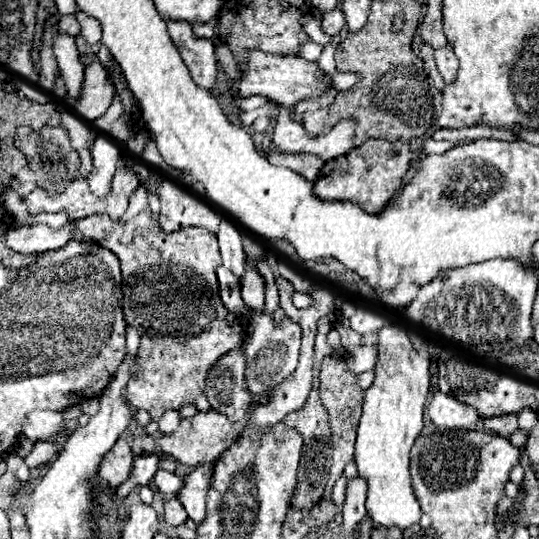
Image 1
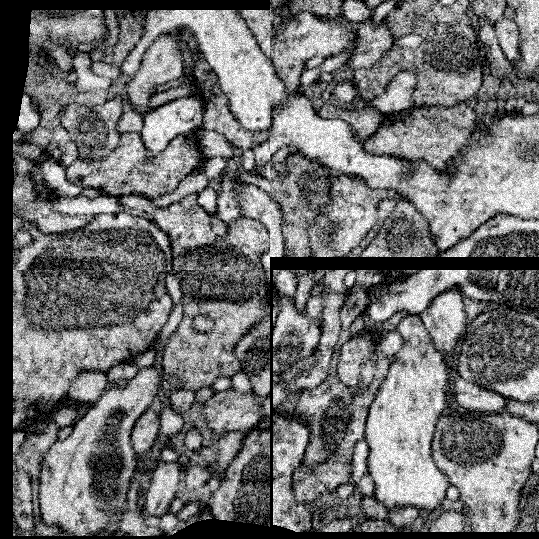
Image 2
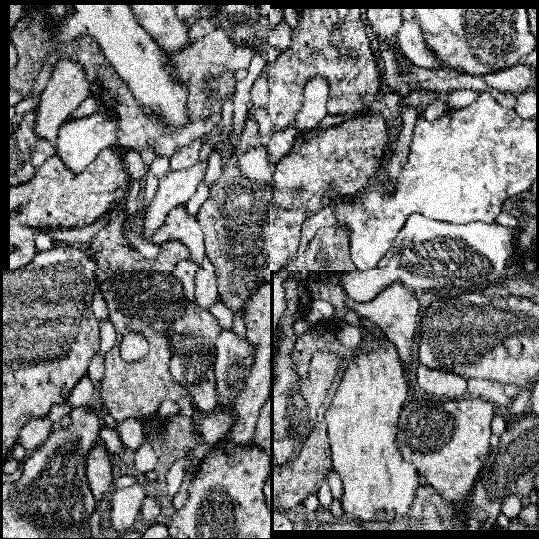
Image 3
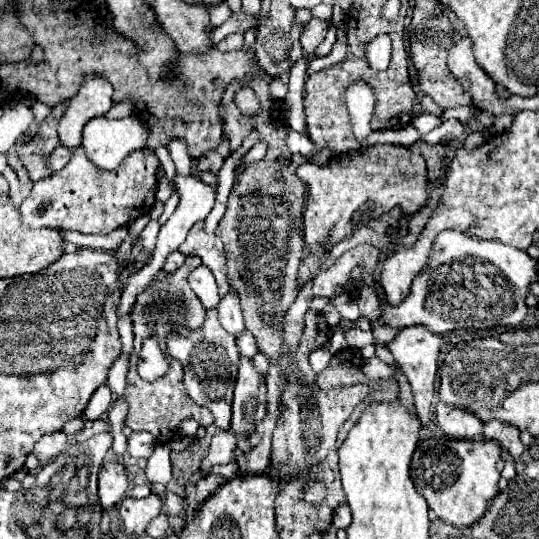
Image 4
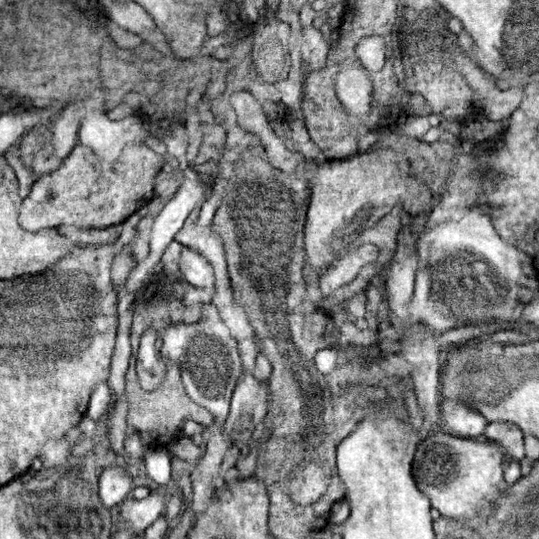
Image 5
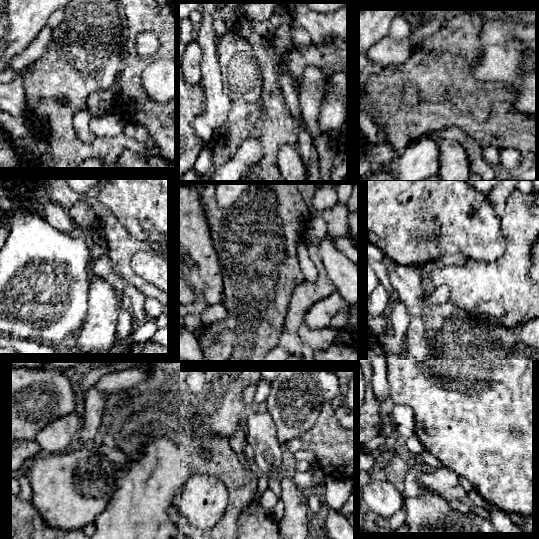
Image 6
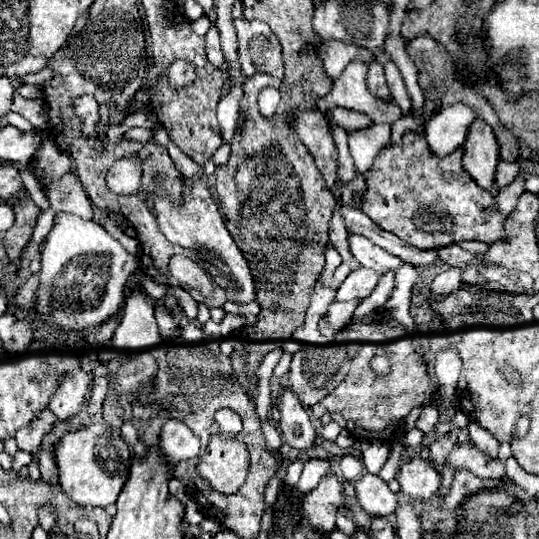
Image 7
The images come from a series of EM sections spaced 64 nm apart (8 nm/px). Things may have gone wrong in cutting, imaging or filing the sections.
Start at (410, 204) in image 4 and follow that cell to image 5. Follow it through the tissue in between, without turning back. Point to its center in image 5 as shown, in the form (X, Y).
(350, 195)

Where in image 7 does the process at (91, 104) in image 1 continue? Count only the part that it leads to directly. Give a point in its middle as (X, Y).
(481, 155)

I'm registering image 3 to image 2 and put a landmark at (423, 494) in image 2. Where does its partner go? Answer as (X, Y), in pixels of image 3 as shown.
(391, 491)

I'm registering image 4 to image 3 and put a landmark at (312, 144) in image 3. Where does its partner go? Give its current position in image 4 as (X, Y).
(351, 160)

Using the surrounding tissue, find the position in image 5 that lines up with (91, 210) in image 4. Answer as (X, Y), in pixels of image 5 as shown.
(89, 207)

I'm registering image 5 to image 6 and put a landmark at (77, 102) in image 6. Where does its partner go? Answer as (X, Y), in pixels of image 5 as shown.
(434, 105)

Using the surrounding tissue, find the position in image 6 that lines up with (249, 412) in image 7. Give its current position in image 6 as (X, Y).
(225, 444)

